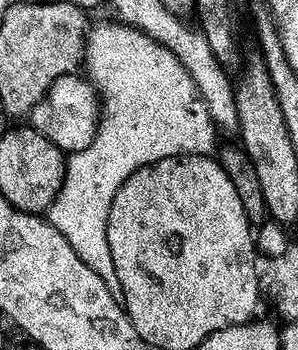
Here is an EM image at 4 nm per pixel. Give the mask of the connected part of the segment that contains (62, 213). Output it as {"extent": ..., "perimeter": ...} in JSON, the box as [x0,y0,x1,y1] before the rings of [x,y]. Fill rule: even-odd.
{"extent":[46,22,218,305],"perimeter":[[[113,22],[113,24],[93,23],[88,30],[88,39],[84,42],[82,64],[85,69],[88,67],[88,72],[86,71],[87,79],[91,80],[92,87],[95,88],[96,94],[100,98],[100,120],[96,123],[96,137],[90,142],[90,146],[86,146],[86,150],[78,150],[67,157],[64,165],[64,181],[58,190],[55,202],[47,210],[46,219],[49,224],[54,226],[54,230],[58,230],[58,234],[62,234],[62,238],[66,238],[66,242],[70,242],[70,246],[74,246],[74,254],[78,254],[78,258],[82,258],[82,262],[86,262],[86,266],[90,266],[90,270],[94,270],[94,274],[98,274],[98,278],[102,278],[102,282],[106,282],[106,290],[110,290],[110,298],[114,298],[114,302],[123,305],[122,285],[118,283],[118,270],[114,270],[114,258],[110,258],[110,242],[106,238],[106,226],[108,225],[110,206],[114,202],[114,194],[118,194],[118,190],[126,182],[126,178],[130,178],[130,174],[134,174],[139,168],[144,168],[148,164],[175,156],[209,155],[217,147],[216,135],[218,135],[218,129],[213,124],[208,114],[206,102],[201,98],[200,91],[196,89],[194,78],[190,78],[186,66],[182,66],[180,59],[171,50],[162,46],[154,38],[150,38],[145,32],[140,32],[136,28],[131,28],[128,24],[119,22]]]}

